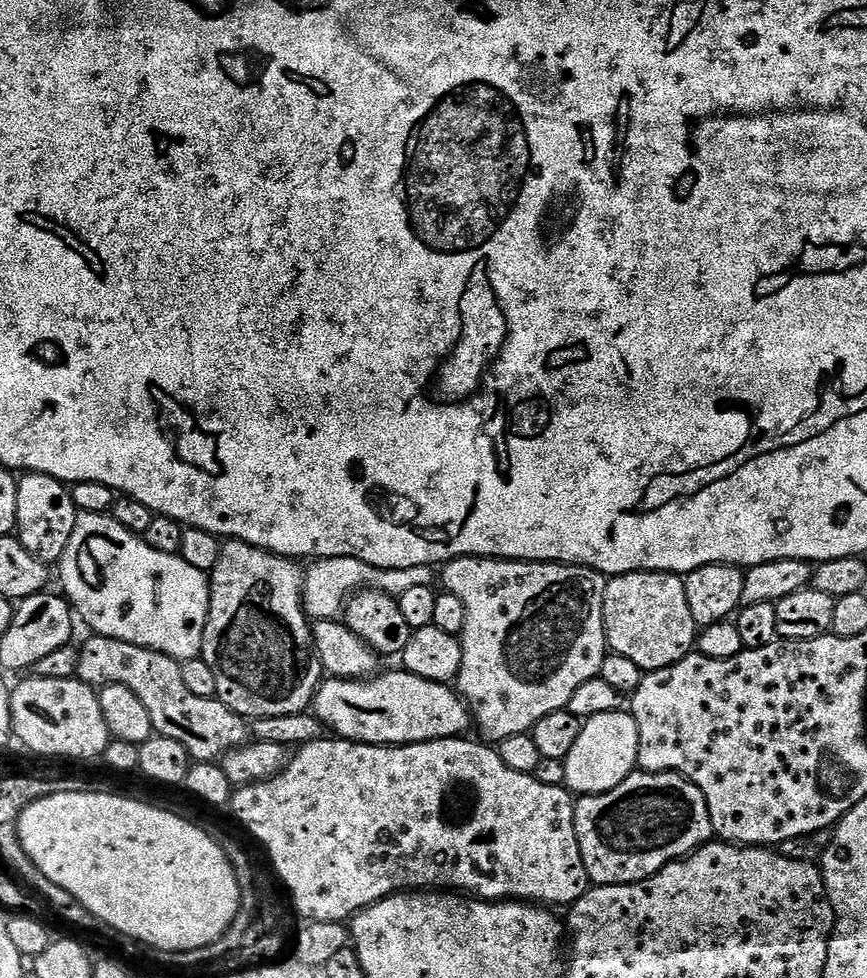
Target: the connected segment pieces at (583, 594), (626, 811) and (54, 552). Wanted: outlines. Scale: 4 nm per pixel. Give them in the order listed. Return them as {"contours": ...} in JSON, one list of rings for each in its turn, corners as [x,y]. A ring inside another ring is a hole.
{"contours":[[[[463,556],[457,560],[449,560],[442,568],[442,584],[449,592],[453,592],[466,605],[466,626],[462,637],[462,666],[456,675],[454,684],[464,703],[468,705],[475,727],[480,727],[479,735],[488,742],[499,742],[506,738],[514,738],[514,734],[528,734],[535,724],[542,722],[546,714],[563,712],[567,709],[570,698],[574,698],[574,690],[582,686],[582,682],[590,682],[599,676],[602,662],[609,651],[608,639],[604,637],[604,586],[606,577],[603,572],[585,568],[578,564],[549,564],[547,562],[529,562],[527,560],[498,560],[486,556]]],[[[637,770],[626,777],[621,784],[614,786],[614,790],[603,792],[597,796],[580,796],[576,800],[574,826],[578,834],[578,846],[582,850],[582,862],[586,866],[586,874],[589,881],[596,886],[602,884],[636,884],[640,880],[649,880],[654,873],[661,872],[667,864],[672,864],[676,860],[687,856],[689,852],[696,851],[703,844],[709,843],[714,836],[712,823],[710,822],[710,810],[702,790],[698,790],[698,786],[694,786],[694,782],[690,782],[686,777],[677,774],[677,772],[641,772]]],[[[30,472],[19,477],[16,485],[16,530],[20,545],[35,560],[59,562],[70,546],[78,509],[72,501],[69,485],[41,472]]]]}

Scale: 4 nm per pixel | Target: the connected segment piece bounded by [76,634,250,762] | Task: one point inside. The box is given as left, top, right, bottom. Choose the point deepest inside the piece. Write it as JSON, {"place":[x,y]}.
{"place":[207,727]}

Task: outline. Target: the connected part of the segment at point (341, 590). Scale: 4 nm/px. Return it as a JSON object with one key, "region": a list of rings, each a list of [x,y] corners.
{"region":[[[349,556],[317,560],[307,565],[304,574],[304,610],[313,621],[334,620],[343,613],[348,601],[361,590],[379,590],[398,598],[414,586],[432,586],[437,580],[435,567],[375,568]]]}

